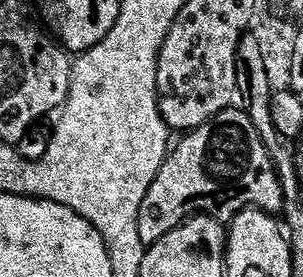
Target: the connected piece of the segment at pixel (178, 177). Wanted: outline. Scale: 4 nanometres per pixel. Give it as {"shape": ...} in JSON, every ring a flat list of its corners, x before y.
{"shape":[[229,109,218,113,206,125,187,132,176,147,169,150,162,169,158,169,158,177,154,177,154,185,146,193,146,201,142,201,142,209,138,213,138,233,142,236,145,248,153,247,166,233,179,227,184,220,193,215,209,215,221,221,230,221,240,211,255,209,269,213,280,213,284,209,284,194,280,184,280,174,272,163,264,142,258,137,258,129,254,129,254,121,243,109]]}

